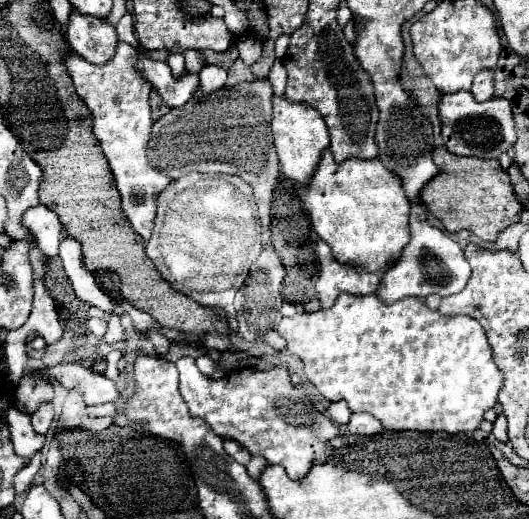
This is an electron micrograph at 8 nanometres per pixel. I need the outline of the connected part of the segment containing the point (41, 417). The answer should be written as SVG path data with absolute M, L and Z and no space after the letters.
M46 402L46 404L42 404L30 418L32 418L34 432L38 432L38 434L46 434L48 428L50 428L50 424L52 424L52 420L54 420L54 408Z

